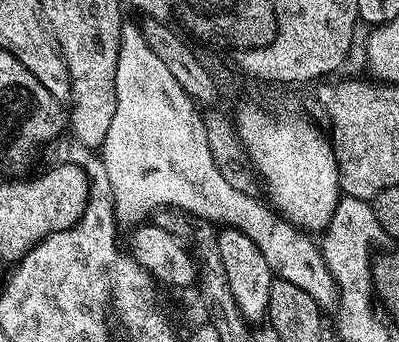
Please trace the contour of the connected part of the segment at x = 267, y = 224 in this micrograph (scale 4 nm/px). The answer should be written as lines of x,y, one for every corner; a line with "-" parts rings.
126,22
121,28
121,44
115,65
115,113
111,117
111,127
107,129
107,137
99,148
99,158
107,169
109,194
113,196
113,207
117,211
118,220
122,224
137,225
157,207
179,206
214,225
234,227
251,237
255,245
259,245
259,253
263,253
276,278
299,285
299,289
304,289
311,293
311,297
315,297
321,308
332,308
337,303
337,286
331,277
331,269
327,269
327,261
318,240
310,232
278,214
261,197
240,192
226,182
211,157
204,125
198,104
180,88
179,82
171,77
170,70
163,65
158,54
147,45
142,28
137,23

